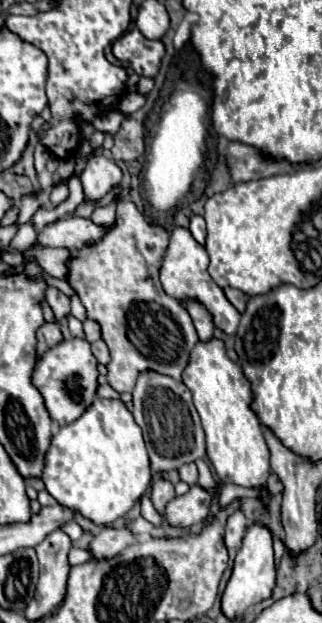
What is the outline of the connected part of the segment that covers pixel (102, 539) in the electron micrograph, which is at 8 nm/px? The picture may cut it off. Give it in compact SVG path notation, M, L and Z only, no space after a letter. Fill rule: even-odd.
M104 527L100 531L100 535L96 535L92 539L92 543L86 547L86 551L90 551L92 559L112 559L116 555L120 555L128 545L134 543L134 535L122 527L122 529L114 529L114 527Z

